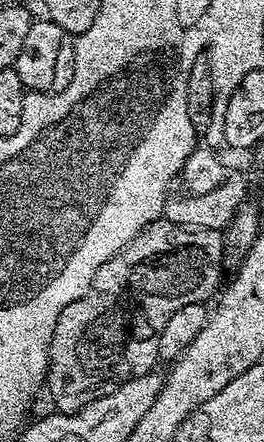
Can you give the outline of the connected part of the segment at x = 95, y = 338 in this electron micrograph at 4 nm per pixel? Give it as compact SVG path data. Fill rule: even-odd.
M160 220L148 224L124 250L101 264L89 292L85 292L81 300L73 300L73 304L57 316L45 379L45 390L51 393L51 402L55 405L52 407L61 414L76 414L129 380L152 373L155 362L160 361L161 332L165 332L165 324L169 324L173 312L185 308L185 304L206 303L207 298L216 297L224 281L223 250L225 238L220 231L188 228Z

